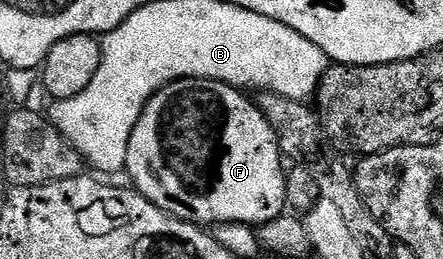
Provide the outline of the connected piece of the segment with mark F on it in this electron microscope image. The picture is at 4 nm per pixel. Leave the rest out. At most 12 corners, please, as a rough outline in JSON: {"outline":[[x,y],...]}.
{"outline":[[179,79],[145,105],[125,175],[204,229],[284,214],[258,102]]}

